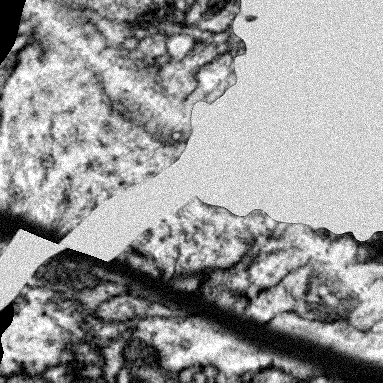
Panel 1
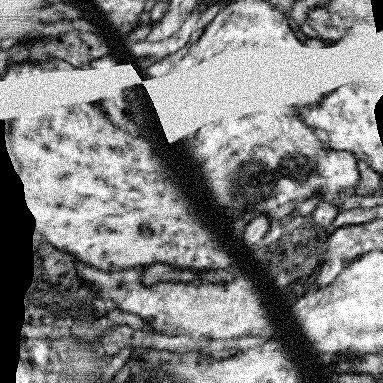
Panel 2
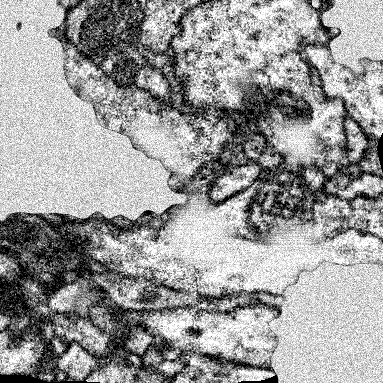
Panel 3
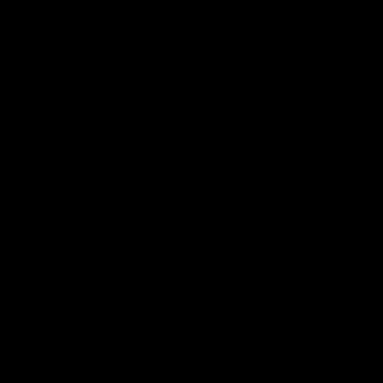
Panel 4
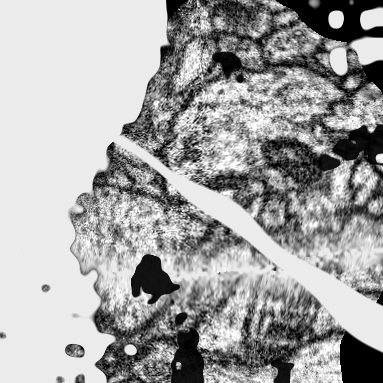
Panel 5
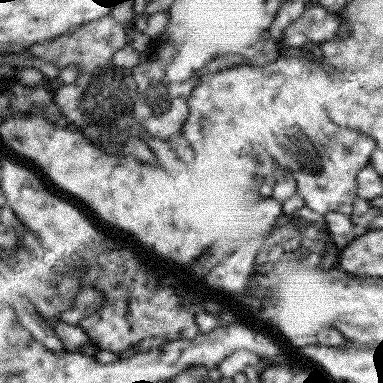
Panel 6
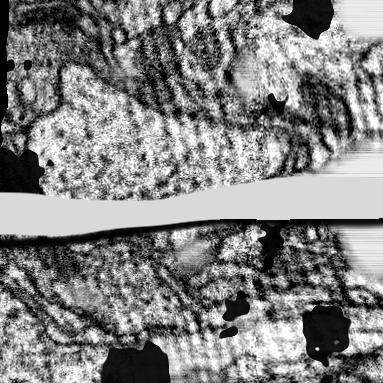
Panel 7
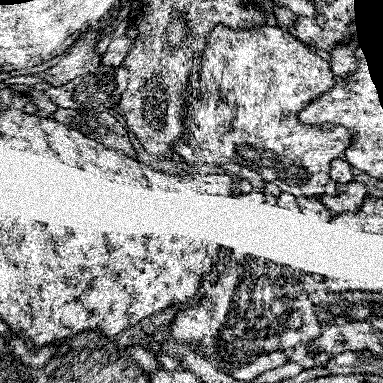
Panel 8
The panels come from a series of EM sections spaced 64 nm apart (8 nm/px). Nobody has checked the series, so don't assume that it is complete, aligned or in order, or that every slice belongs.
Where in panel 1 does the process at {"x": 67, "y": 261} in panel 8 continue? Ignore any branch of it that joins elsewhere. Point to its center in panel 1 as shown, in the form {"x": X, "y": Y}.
{"x": 80, "y": 183}

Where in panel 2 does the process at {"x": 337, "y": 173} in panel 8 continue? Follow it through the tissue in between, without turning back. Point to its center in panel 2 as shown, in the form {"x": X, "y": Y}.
{"x": 370, "y": 184}

